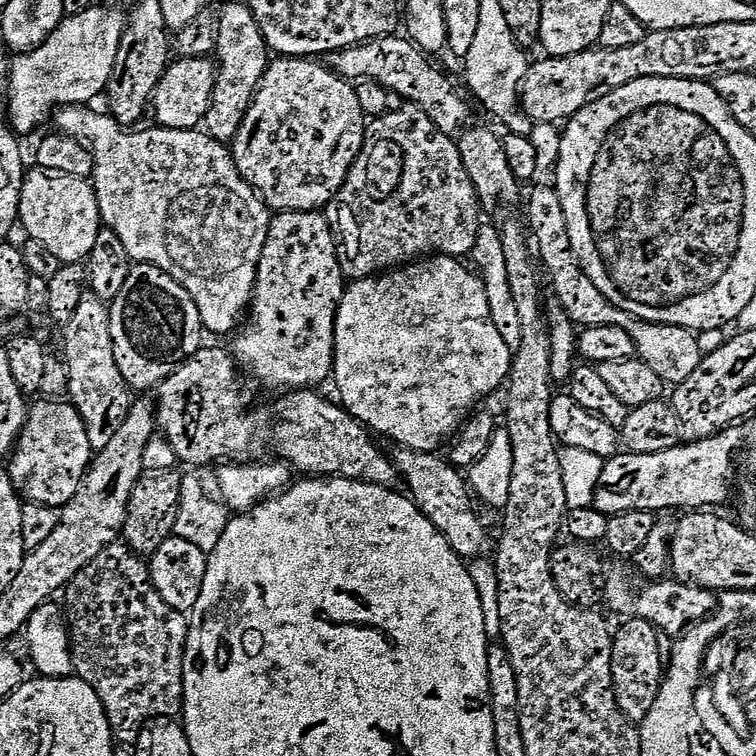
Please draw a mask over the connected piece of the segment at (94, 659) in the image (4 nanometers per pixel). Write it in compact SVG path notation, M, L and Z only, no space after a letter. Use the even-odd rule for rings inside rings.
M123 542L106 546L66 589L66 619L72 637L72 667L75 675L98 694L104 707L113 737L124 744L132 744L140 727L147 720L176 718L184 707L184 651L188 641L189 617L174 610L160 597L152 585L152 573L145 557Z

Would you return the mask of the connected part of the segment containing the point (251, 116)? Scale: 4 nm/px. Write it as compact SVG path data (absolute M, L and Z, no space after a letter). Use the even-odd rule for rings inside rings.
M294 56L276 58L269 63L260 87L256 90L256 96L252 99L250 110L246 114L246 118L236 135L234 141L236 165L242 174L242 178L246 178L248 183L260 193L260 197L263 198L264 203L268 205L269 209L275 210L277 213L315 212L323 209L325 207L323 204L331 205L335 201L336 195L340 193L340 188L346 182L349 170L352 169L352 164L360 157L360 151L364 145L365 131L366 117L362 106L358 106L358 94L355 87L349 81L343 80L331 68L312 58L297 58Z

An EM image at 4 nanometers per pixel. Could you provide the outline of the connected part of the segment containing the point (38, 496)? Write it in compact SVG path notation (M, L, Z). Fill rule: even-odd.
M40 398L35 403L29 407L24 428L20 431L16 447L12 449L12 455L7 461L8 476L25 501L61 509L70 502L70 498L74 498L74 494L78 494L78 486L84 481L94 453L90 438L86 438L86 426L71 402L60 398Z

